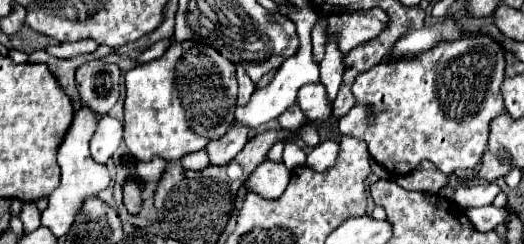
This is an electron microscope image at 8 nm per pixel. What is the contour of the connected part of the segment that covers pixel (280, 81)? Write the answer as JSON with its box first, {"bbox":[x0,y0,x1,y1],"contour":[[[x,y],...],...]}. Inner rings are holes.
{"bbox":[235,19,319,129],"contour":[[[297,19],[295,25],[297,25],[301,49],[297,51],[297,55],[289,57],[289,59],[281,65],[281,69],[275,73],[273,81],[271,81],[267,87],[253,91],[251,99],[247,101],[247,105],[237,105],[237,109],[235,109],[235,125],[243,125],[243,127],[249,127],[249,129],[257,129],[259,125],[263,125],[263,123],[279,117],[289,105],[293,105],[295,99],[297,99],[297,89],[299,89],[301,85],[317,83],[317,81],[319,81],[319,65],[313,61],[309,37],[307,37],[307,19]]]}

